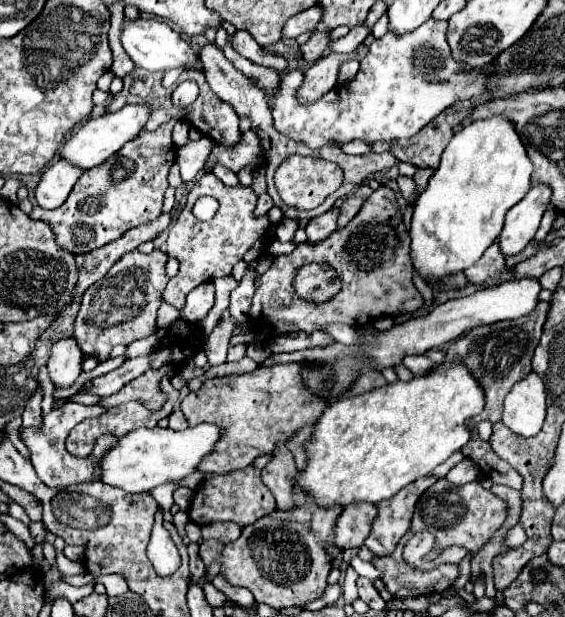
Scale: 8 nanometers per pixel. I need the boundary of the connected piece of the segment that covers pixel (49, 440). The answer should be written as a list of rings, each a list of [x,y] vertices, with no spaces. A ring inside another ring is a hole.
[[[66,402],[62,404],[60,408],[54,408],[48,416],[44,416],[42,424],[36,428],[30,428],[30,426],[20,426],[18,428],[18,434],[20,434],[20,440],[28,446],[30,450],[30,462],[38,474],[38,478],[44,480],[44,484],[48,486],[58,486],[58,484],[80,484],[80,482],[94,482],[94,472],[98,472],[98,456],[102,456],[102,452],[106,452],[106,448],[110,448],[110,444],[114,444],[114,436],[102,436],[96,446],[94,446],[94,452],[88,456],[88,458],[76,458],[76,456],[70,456],[64,448],[64,440],[68,436],[68,432],[84,418],[90,418],[90,416],[100,416],[102,412],[102,406],[84,406],[84,404],[74,404],[74,402]]]

